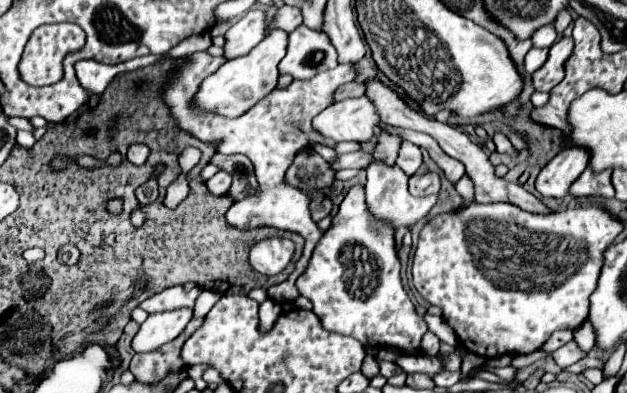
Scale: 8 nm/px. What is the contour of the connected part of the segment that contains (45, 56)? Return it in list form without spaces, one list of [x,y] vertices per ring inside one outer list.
[[[75,23],[41,25],[29,37],[25,53],[21,57],[21,63],[19,63],[21,79],[35,87],[53,85],[55,81],[63,79],[63,55],[69,55],[71,51],[79,51],[79,47],[83,47],[83,43],[85,43],[83,29],[79,29]]]

